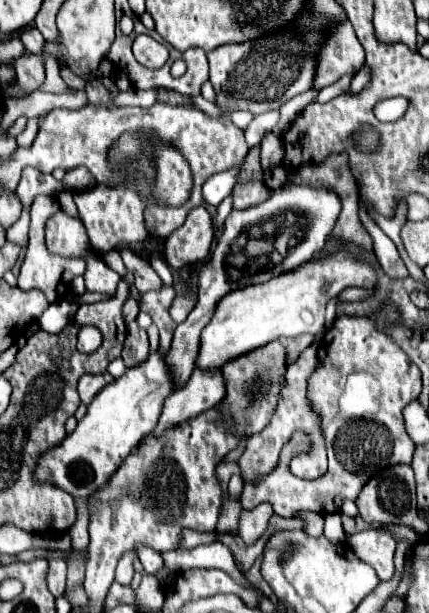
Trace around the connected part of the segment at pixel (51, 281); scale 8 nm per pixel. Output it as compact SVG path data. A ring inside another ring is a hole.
M37 195L35 197L35 201L31 205L29 243L27 243L25 259L23 259L21 273L19 273L19 287L21 289L39 289L39 291L43 291L49 303L55 303L61 297L65 297L65 293L71 291L71 279L83 275L86 269L86 262L83 258L63 257L63 255L49 253L49 249L45 245L45 223L57 211L59 211L59 201L55 197L51 197L51 195Z

